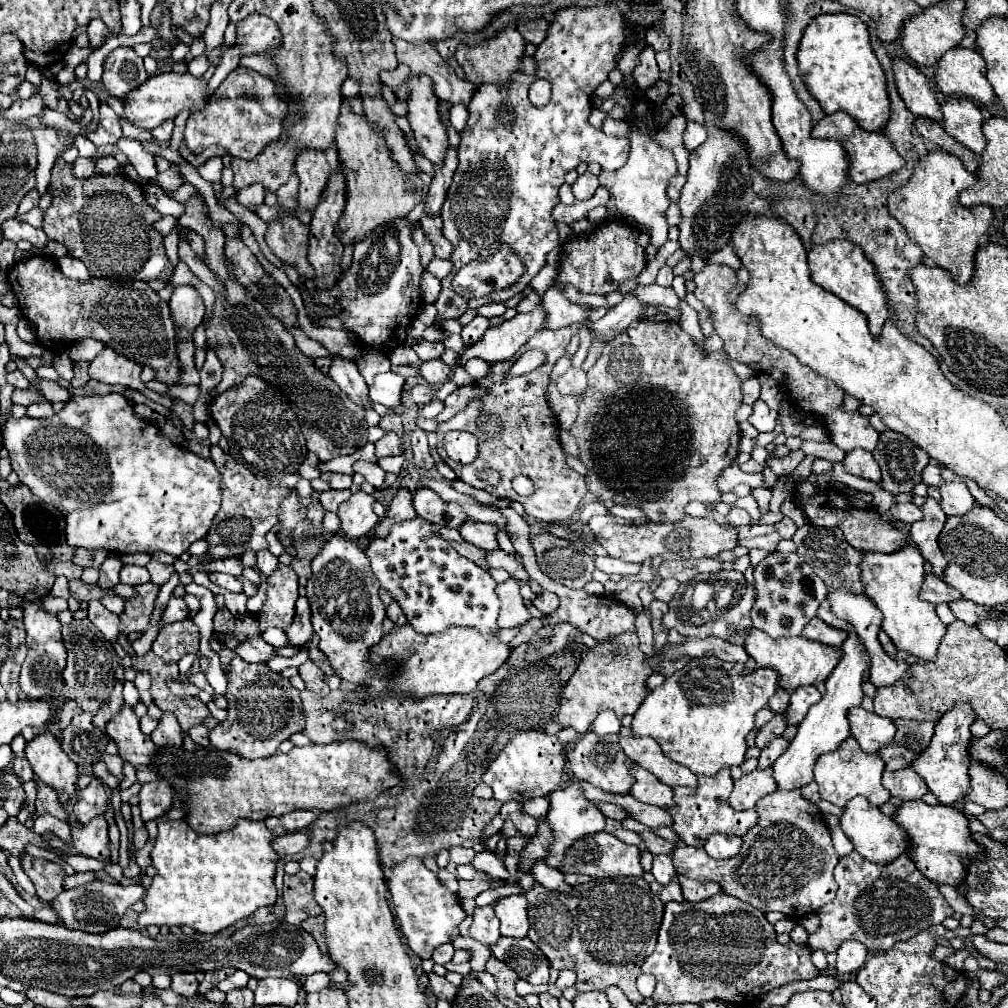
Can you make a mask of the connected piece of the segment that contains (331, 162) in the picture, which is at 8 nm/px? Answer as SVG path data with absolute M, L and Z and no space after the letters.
M331 145L327 151L303 149L295 161L295 173L299 177L299 205L307 211L315 211L323 197L323 189L335 169L339 167L337 149Z

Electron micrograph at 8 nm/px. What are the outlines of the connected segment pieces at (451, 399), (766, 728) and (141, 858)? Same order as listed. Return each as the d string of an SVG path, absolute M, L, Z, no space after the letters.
M473 385L455 389L455 391L445 399L445 409L439 413L437 421L441 423L441 421L447 421L449 417L453 417L457 411L461 411L461 409L467 405L467 401L469 401L469 399L477 397L477 393L479 393L479 389L477 389L477 387L473 387Z
M775 713L773 719L769 723L765 723L759 731L757 731L757 739L755 739L755 745L757 747L765 747L773 737L779 737L787 727L787 719L785 719L785 713Z
M149 841L141 851L137 851L137 863L141 867L141 873L145 873L145 869L151 865L151 859L149 859L151 849L153 849L153 841Z

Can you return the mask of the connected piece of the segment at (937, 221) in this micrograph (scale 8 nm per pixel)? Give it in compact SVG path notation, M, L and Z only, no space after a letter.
M941 149L931 151L919 165L915 165L911 181L889 195L891 215L907 229L907 233L921 245L925 257L951 273L959 285L967 285L975 271L975 253L981 245L991 243L989 229L993 211L987 205L965 209L959 203L959 193L973 187L977 175L971 175L963 163Z

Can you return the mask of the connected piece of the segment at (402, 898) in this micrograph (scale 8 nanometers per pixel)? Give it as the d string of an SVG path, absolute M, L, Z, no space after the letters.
M407 857L407 861L393 865L387 887L391 895L393 915L407 939L407 945L413 949L415 955L419 955L421 959L429 959L435 947L451 943L459 935L457 925L465 919L461 901L439 881L439 877L431 869L427 869L421 859Z

